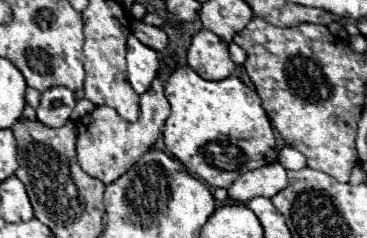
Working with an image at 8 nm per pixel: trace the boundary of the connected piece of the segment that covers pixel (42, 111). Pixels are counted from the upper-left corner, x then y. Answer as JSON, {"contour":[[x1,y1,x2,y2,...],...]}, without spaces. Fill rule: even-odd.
{"contour":[[51,87,41,95,37,119,47,127,63,127,75,105,75,93,67,87]]}

